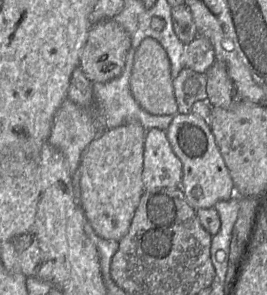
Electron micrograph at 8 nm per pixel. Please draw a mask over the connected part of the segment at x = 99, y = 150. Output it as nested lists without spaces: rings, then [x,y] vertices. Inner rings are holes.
[[[138,122],[103,131],[83,151],[80,158],[80,205],[95,233],[107,240],[120,241],[128,232],[143,194],[142,182],[144,139],[146,132]]]

